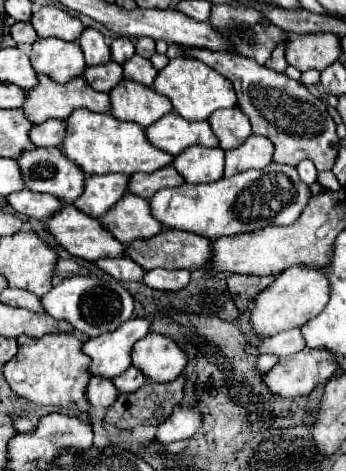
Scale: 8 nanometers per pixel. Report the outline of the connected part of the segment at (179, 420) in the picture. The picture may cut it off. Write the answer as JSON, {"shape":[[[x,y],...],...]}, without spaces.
{"shape":[[[176,409],[172,417],[156,427],[156,441],[158,443],[176,443],[192,437],[200,427],[200,413],[194,409]]]}

